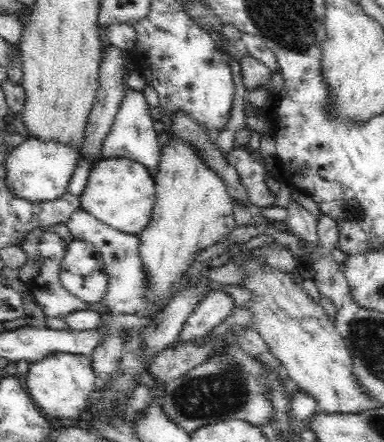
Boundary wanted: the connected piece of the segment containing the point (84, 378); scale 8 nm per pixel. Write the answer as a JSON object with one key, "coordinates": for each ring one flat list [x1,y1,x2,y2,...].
{"coordinates":[[53,354,41,362,29,365,25,376,30,397,43,415,61,420,82,420,89,408,89,396,99,387,97,373,88,356]]}

